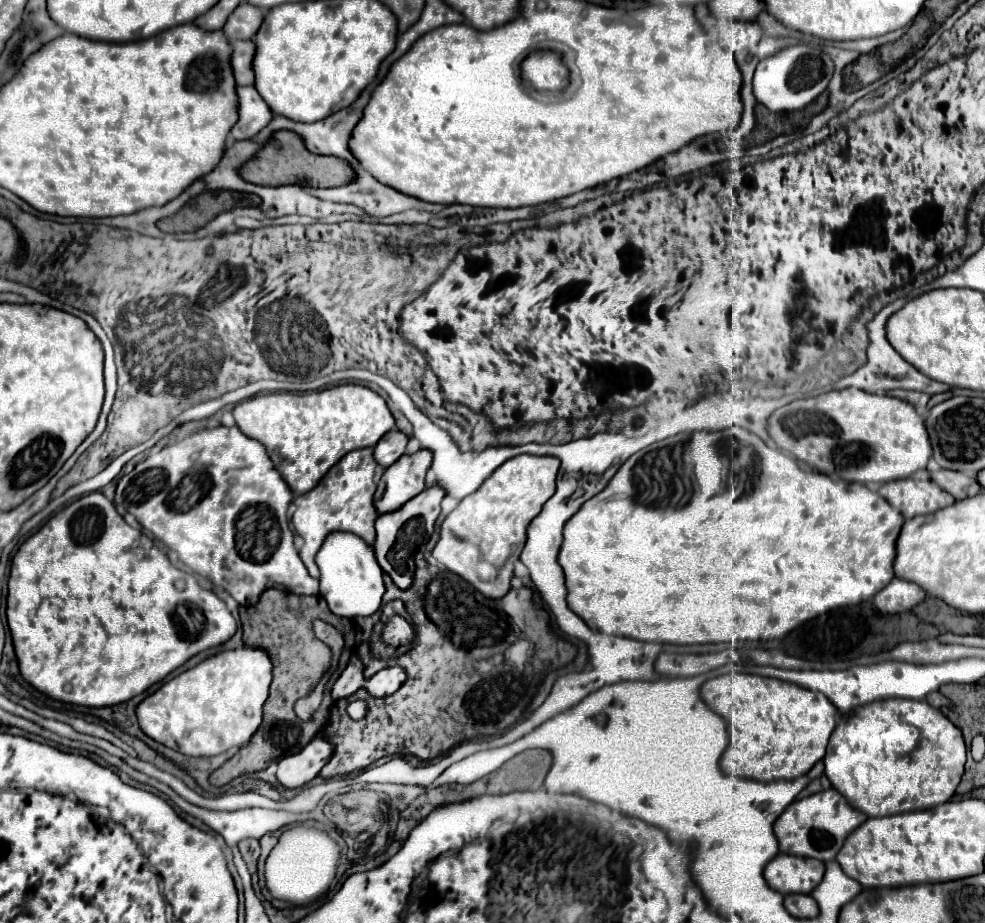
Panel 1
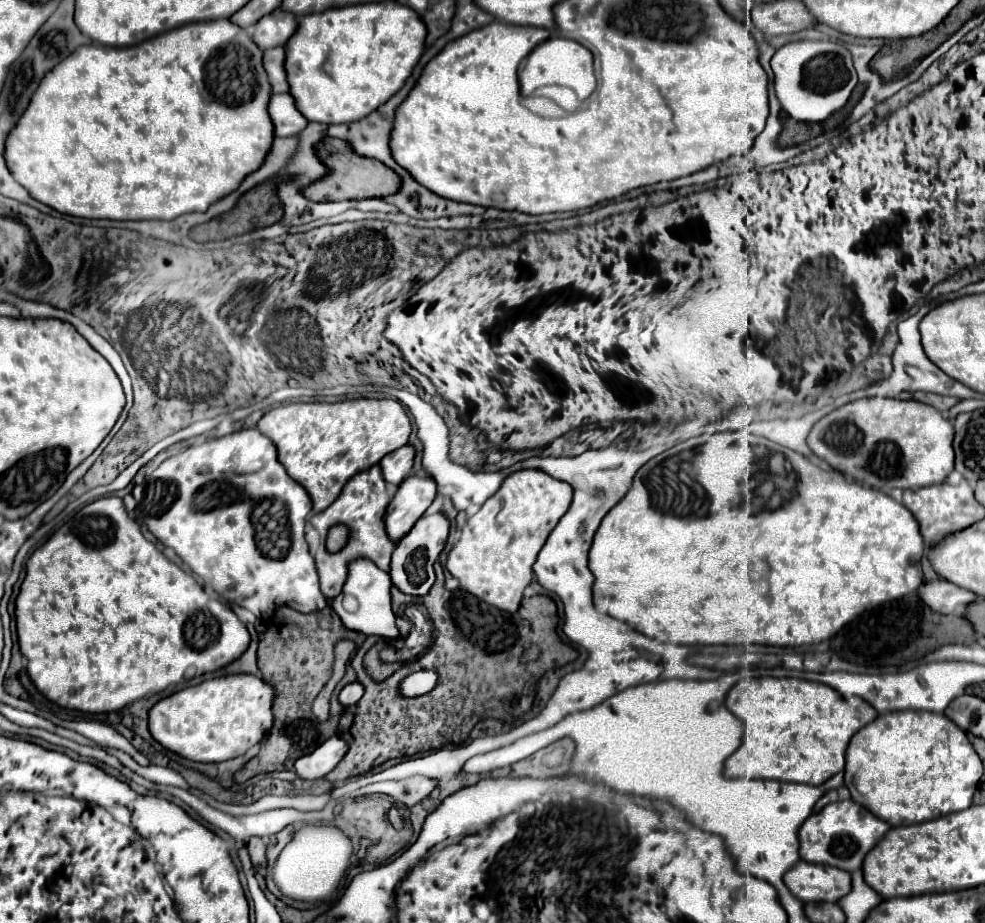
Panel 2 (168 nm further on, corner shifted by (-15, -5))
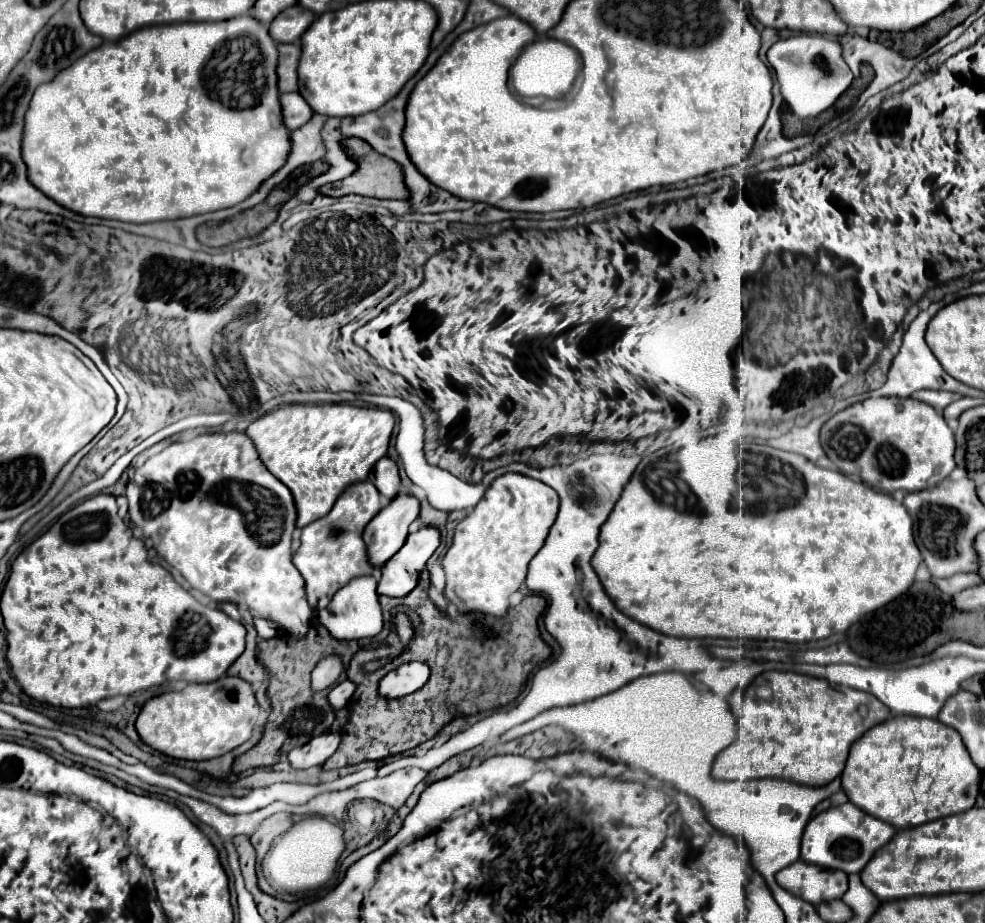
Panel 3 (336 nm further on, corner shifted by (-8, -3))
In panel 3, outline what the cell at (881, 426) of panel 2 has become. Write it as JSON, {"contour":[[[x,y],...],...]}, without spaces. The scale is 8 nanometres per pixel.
{"contour":[[[870,397],[864,401],[858,401],[844,411],[838,411],[834,417],[830,417],[822,431],[820,431],[820,445],[826,451],[828,459],[838,467],[838,471],[846,475],[854,475],[862,479],[866,485],[882,489],[886,493],[904,489],[904,491],[922,491],[928,487],[934,487],[942,479],[946,479],[954,463],[954,433],[946,425],[944,417],[934,409],[928,407],[928,403],[920,403],[912,397]]]}

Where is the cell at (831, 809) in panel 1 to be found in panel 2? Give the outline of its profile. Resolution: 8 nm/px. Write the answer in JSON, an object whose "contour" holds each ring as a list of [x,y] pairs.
{"contour":[[[855,801],[829,803],[803,823],[799,831],[799,841],[801,841],[799,855],[803,861],[809,863],[831,865],[849,873],[859,871],[863,867],[863,859],[867,857],[867,853],[885,837],[889,829],[891,825],[887,821],[875,817],[871,811],[867,811],[863,805]]]}

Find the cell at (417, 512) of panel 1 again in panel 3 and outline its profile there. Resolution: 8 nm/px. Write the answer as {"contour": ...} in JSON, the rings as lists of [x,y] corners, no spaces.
{"contour":[[[426,525],[410,533],[402,549],[394,557],[390,557],[380,569],[382,577],[378,581],[378,593],[388,597],[408,595],[416,587],[418,577],[426,561],[436,551],[438,543],[440,533],[434,525]]]}

